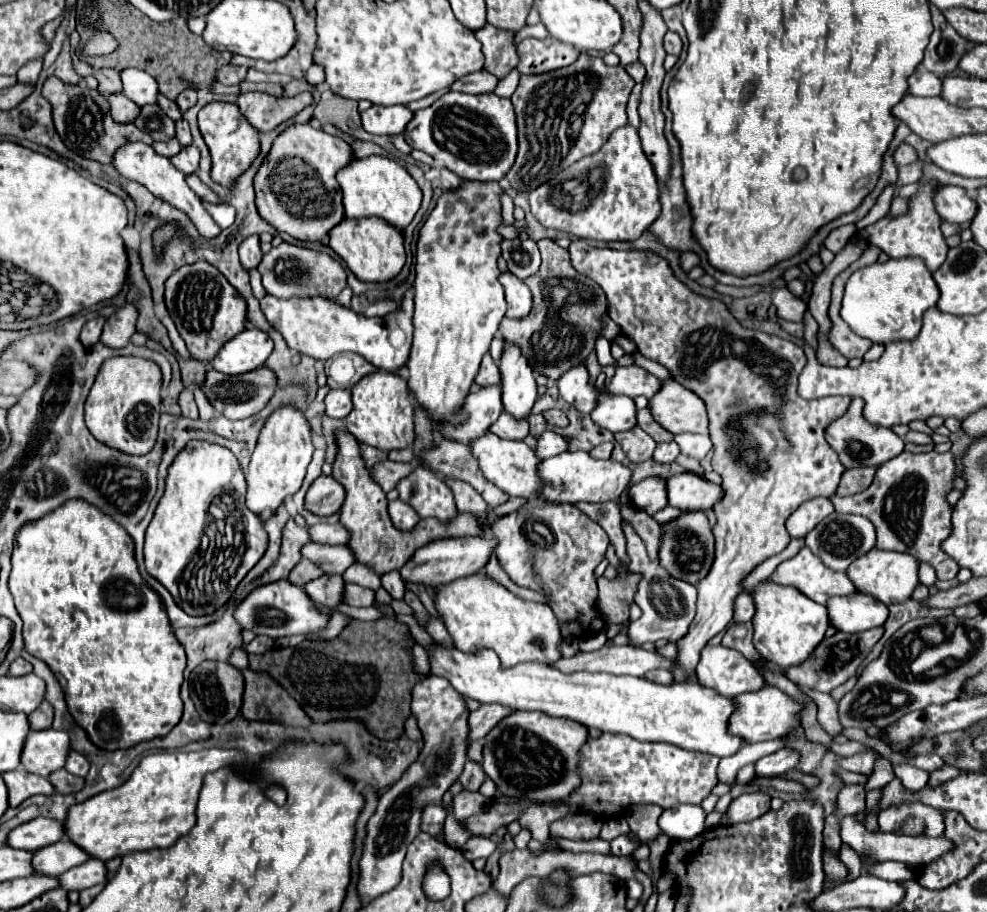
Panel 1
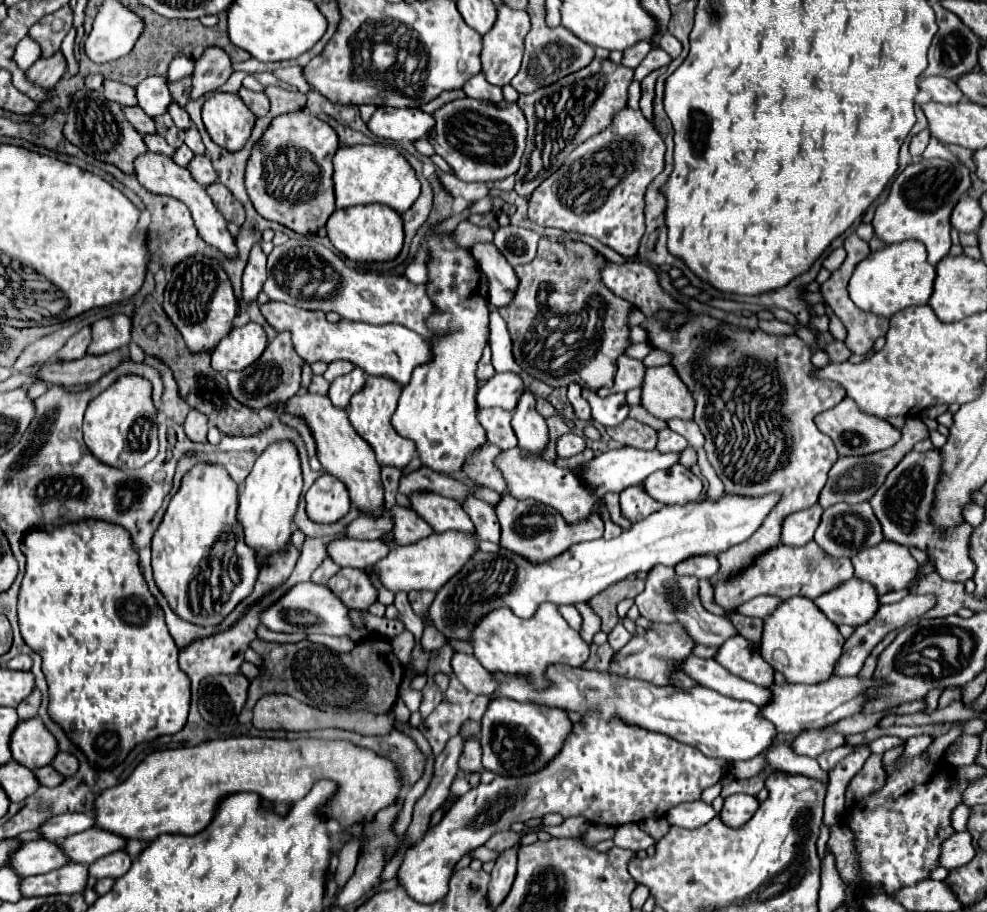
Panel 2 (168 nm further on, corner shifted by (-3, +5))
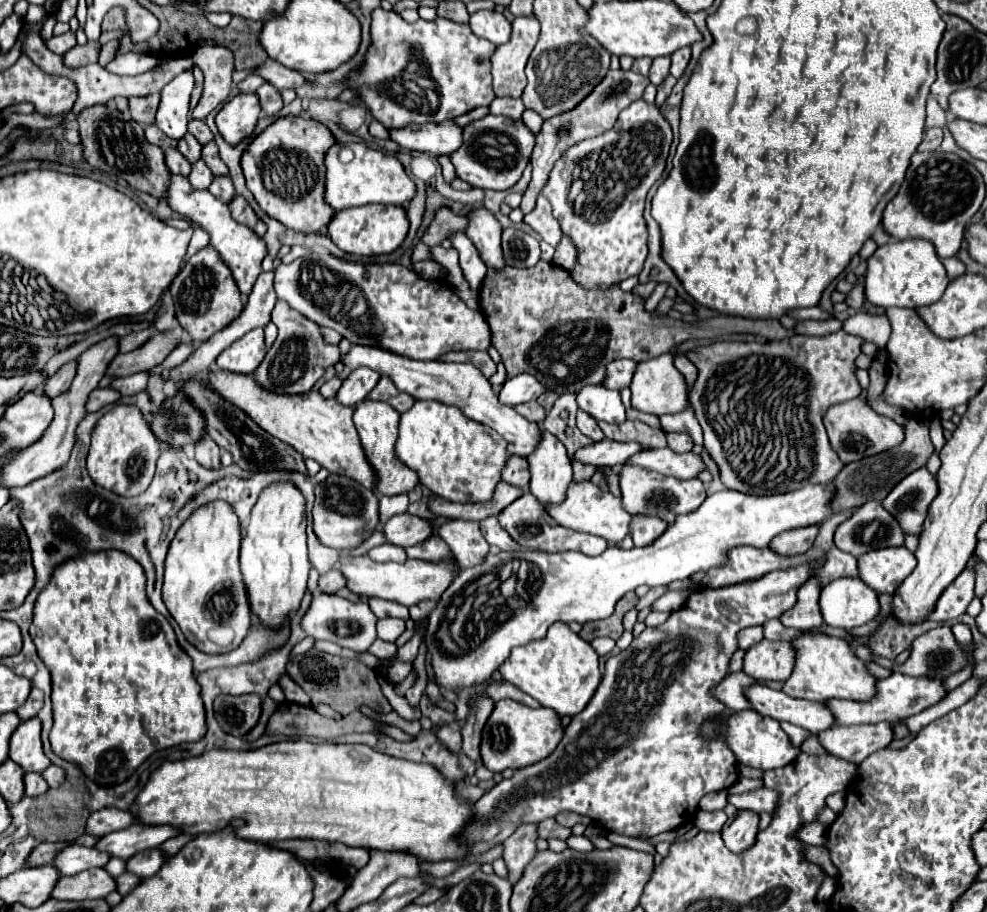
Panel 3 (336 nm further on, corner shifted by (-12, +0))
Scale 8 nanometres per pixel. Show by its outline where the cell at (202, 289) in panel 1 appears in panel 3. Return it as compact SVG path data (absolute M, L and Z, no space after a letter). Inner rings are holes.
M211 247L197 251L187 261L187 265L173 279L169 291L173 297L177 321L197 343L203 343L205 339L213 337L217 331L223 331L225 325L229 325L231 319L237 319L237 313L241 313L243 309L241 291L233 281L231 271L225 267L225 263Z

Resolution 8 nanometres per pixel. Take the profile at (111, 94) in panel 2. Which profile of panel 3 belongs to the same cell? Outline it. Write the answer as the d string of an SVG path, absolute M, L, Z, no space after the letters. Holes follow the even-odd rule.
M153 93L149 97L129 97L129 113L141 127L155 123L157 105L159 105L159 93Z

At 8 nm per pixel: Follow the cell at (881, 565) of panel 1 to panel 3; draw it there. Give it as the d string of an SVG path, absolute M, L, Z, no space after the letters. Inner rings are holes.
M887 547L861 555L859 579L877 593L893 595L903 579L915 569L915 555L905 547Z

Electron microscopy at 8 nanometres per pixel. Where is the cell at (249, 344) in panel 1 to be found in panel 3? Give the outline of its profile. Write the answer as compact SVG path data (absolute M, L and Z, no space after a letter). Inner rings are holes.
M253 329L235 343L231 343L219 357L217 367L223 371L233 371L239 375L251 375L265 359L267 347L263 339L263 329Z

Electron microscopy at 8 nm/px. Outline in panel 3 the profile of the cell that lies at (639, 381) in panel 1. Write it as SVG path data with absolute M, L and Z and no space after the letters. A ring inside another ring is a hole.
M617 359L617 361L611 361L607 365L607 377L603 381L603 385L607 389L627 389L629 383L631 383L631 377L633 377L633 371L637 369L637 361L631 361L631 359Z

